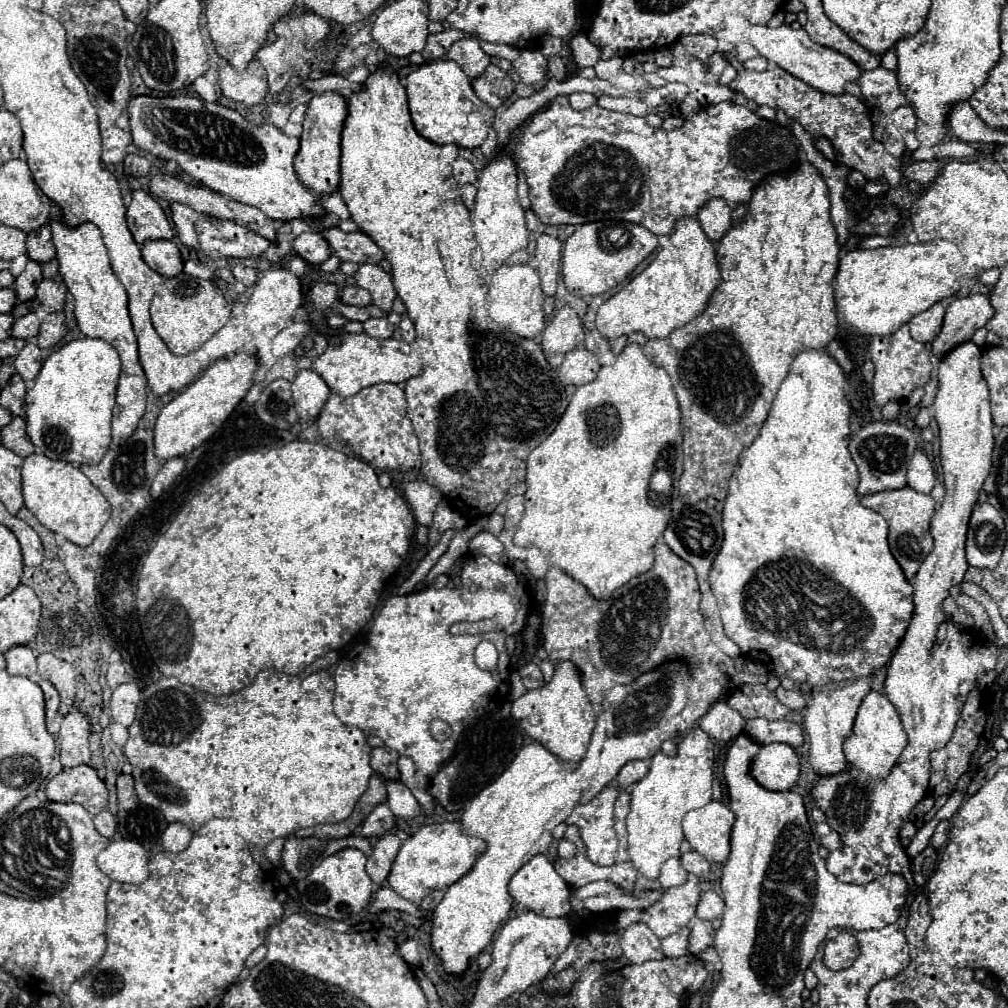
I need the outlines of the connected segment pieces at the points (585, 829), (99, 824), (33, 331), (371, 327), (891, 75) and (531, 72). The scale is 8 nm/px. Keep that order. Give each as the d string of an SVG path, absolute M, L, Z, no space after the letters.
M607 785L591 803L577 805L573 813L565 819L567 825L579 829L581 841L585 843L585 853L591 863L613 865L617 857L617 831L613 805L619 797L619 789Z
M103 809L101 813L97 813L93 817L93 823L95 823L95 829L99 831L99 835L107 837L107 839L113 839L117 832L117 820L114 815L109 812L109 809Z
M29 313L25 317L19 317L13 325L13 337L19 339L33 339L39 335L39 327L41 327L41 319L35 313Z
M369 319L365 321L365 333L375 339L389 339L397 331L397 325L389 323L389 319Z
M877 67L873 71L863 71L859 79L859 87L867 105L879 107L885 113L893 113L897 107L909 105L907 95L901 91L899 79L895 71L885 67Z
M531 49L521 51L521 55L512 62L514 69L520 76L520 81L525 85L533 85L536 80L545 78L547 63L547 58L541 51L531 51Z

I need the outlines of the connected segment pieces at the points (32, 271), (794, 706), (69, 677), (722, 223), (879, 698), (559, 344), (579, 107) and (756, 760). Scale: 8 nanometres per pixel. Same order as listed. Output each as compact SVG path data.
M29 261L27 267L25 267L25 271L23 271L23 273L17 277L17 281L15 281L17 297L19 297L21 301L27 301L27 299L35 297L41 279L43 279L43 277L41 277L41 265L35 263L35 261Z
M779 687L779 689L775 691L775 695L777 695L777 699L779 699L789 711L801 711L801 709L805 707L805 699L803 699L803 695L801 695L799 691L787 691L787 689Z
M51 653L39 655L37 665L39 665L39 675L57 687L57 691L61 695L59 713L67 715L73 709L73 701L75 701L75 671L73 671L73 667L67 661L53 657Z
M713 197L709 199L699 211L697 217L703 225L703 231L713 239L719 241L721 235L729 229L731 225L731 207L729 203L725 203L725 199L721 197Z
M871 689L865 695L863 703L859 705L853 731L849 733L849 737L843 743L845 759L849 763L861 767L873 779L881 779L881 777L885 777L889 773L889 769L893 767L893 763L897 761L897 757L901 755L901 751L905 749L905 745L907 745L907 733L903 729L899 711L887 699L885 693L879 693L879 691Z
M565 305L555 313L555 317L543 329L541 347L547 355L547 361L553 367L557 367L563 355L575 349L577 345L581 345L583 339L585 339L585 329L583 329L583 321L577 309Z
M575 93L575 95L569 95L569 105L575 109L575 111L583 111L591 105L597 103L597 97L591 95L591 93Z
M771 743L763 745L751 759L751 777L769 791L789 791L799 777L797 751L791 745Z

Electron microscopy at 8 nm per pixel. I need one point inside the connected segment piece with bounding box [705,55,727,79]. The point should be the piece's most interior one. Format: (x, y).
(717, 62)

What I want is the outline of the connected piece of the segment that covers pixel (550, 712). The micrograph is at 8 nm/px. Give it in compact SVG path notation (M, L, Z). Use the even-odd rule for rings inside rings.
M567 659L555 663L555 673L545 687L527 691L523 697L513 701L511 713L527 731L527 735L541 741L555 755L567 761L567 765L573 765L585 755L591 731L595 729L595 705L585 691L581 669Z

